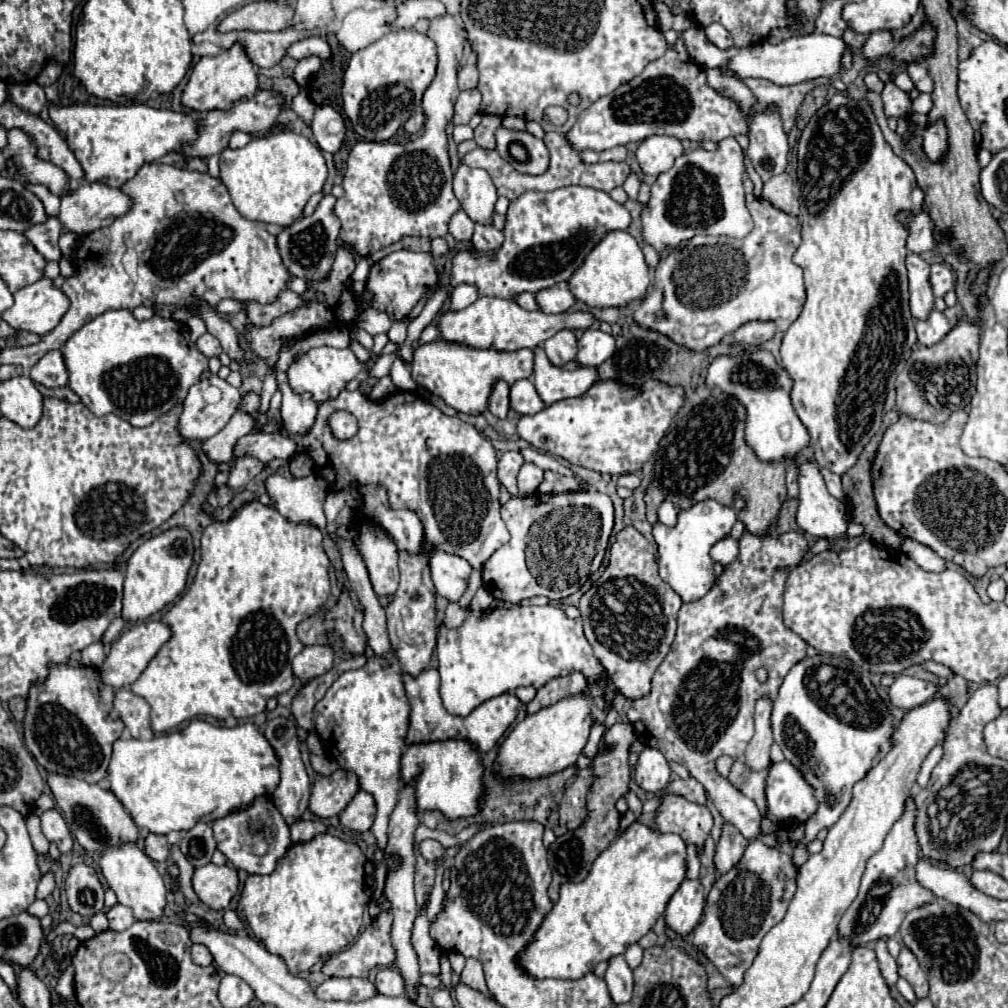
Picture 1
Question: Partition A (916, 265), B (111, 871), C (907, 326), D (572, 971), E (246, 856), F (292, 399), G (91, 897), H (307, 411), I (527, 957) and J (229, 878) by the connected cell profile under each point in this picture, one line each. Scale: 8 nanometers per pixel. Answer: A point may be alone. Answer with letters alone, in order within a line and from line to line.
A
B
C
D I
E
F H
G
J

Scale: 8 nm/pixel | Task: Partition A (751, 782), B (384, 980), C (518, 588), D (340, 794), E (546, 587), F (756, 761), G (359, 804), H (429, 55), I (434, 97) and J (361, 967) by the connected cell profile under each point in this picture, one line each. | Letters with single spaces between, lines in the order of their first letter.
A
B
C E
D
F
G
H
I
J

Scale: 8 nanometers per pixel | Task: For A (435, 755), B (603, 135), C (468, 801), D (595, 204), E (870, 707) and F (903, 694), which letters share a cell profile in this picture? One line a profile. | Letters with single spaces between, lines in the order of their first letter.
A C
B
D
E
F

